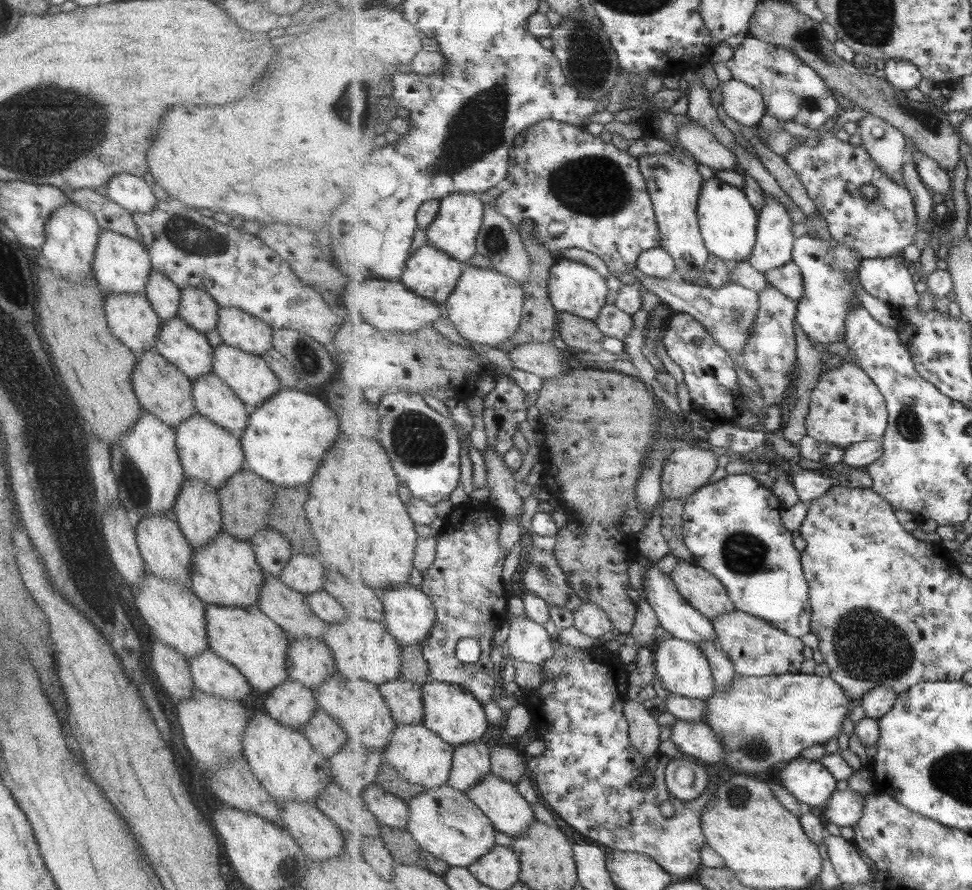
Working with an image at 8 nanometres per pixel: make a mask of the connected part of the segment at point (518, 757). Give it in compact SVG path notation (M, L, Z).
M495 746L491 748L491 760L493 774L515 785L527 774L528 766L523 764L523 754L519 749Z

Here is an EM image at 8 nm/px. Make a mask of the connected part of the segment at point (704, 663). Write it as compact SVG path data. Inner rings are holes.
M670 635L658 640L653 649L653 666L656 674L662 679L663 687L685 698L706 700L716 692L716 682L711 663L699 645L687 642Z

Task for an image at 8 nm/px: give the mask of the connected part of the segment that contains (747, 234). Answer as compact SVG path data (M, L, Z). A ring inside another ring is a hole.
M715 176L704 182L698 204L698 219L709 252L723 260L747 261L758 241L759 213L746 192Z

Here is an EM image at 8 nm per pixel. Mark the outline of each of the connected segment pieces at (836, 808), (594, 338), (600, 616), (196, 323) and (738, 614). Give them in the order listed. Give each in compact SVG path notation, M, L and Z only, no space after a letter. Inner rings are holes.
M849 788L842 792L836 791L832 800L825 804L825 817L837 826L850 826L853 829L863 816L864 798Z
M561 312L559 316L558 335L572 349L582 352L593 352L595 346L601 347L605 335L596 326L595 321L589 321L569 312Z
M583 602L573 613L576 629L597 639L598 643L600 643L600 636L603 634L607 634L607 632L616 633L610 616L601 606L597 606L593 602Z
M181 288L177 317L184 320L191 328L205 333L217 326L218 304L199 288Z
M742 610L721 614L713 620L717 631L716 642L735 665L742 676L771 676L787 673L800 673L805 662L803 642L783 629L769 624L766 620L747 614Z

